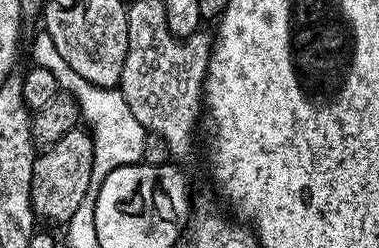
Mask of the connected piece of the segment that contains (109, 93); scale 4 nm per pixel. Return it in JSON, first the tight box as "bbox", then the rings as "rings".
{"bbox":[32,30,147,203],"rings":[[[44,30],[38,31],[32,42],[32,58],[33,65],[47,68],[56,78],[59,89],[73,95],[77,100],[81,119],[87,127],[90,127],[93,140],[93,164],[87,201],[94,203],[96,196],[99,195],[99,188],[109,172],[115,171],[116,168],[137,165],[143,161],[147,127],[140,124],[136,116],[132,115],[132,110],[129,108],[121,89],[93,85],[90,81],[77,75],[66,63],[64,56],[57,51],[52,36]]]}

